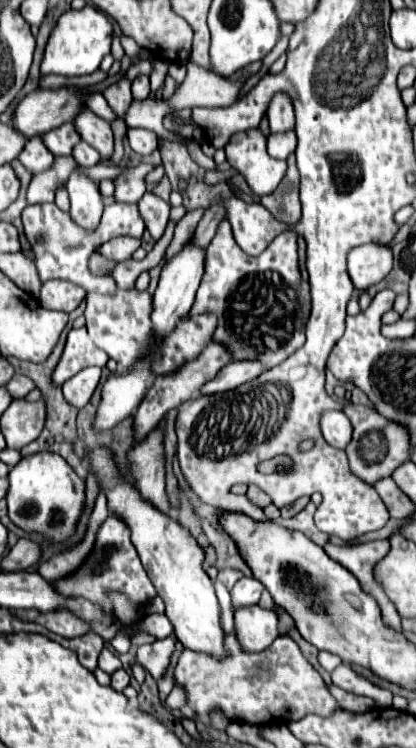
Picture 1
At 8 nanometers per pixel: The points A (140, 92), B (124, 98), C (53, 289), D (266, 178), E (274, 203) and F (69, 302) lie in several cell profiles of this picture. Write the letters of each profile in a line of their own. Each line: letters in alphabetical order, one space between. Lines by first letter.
A
B
C F
D
E

